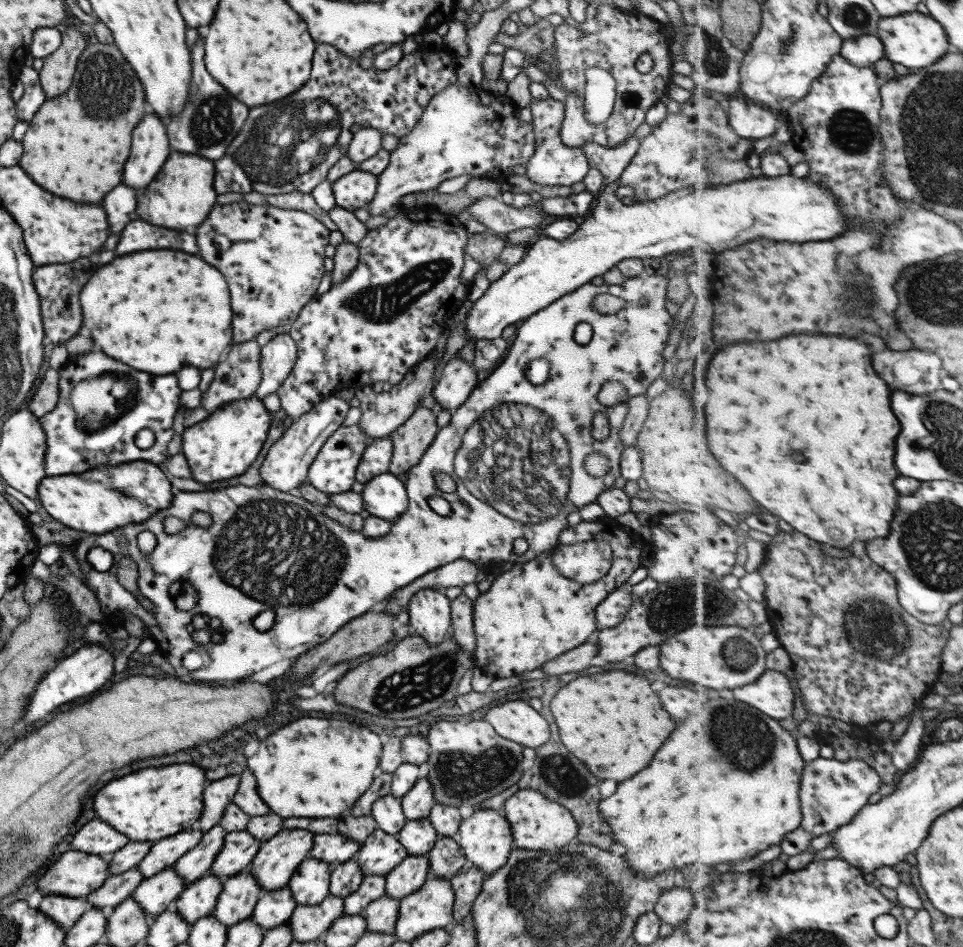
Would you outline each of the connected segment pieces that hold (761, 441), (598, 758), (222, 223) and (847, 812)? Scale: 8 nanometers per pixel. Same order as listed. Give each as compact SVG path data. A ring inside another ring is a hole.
M801 334L801 336L787 336L787 338L779 338L775 342L743 342L743 344L735 344L735 346L729 346L725 348L725 352L717 352L709 372L707 372L707 380L705 380L705 388L707 388L707 424L709 424L709 438L711 438L711 452L719 458L719 462L723 462L723 468L729 470L731 474L735 474L735 478L739 478L739 482L743 482L743 486L747 486L747 490L751 490L751 496L761 504L765 506L769 512L773 512L775 516L780 517L787 522L795 531L799 531L806 534L809 538L817 541L818 543L825 543L835 548L849 548L855 540L863 540L863 542L869 542L873 538L885 538L889 532L891 532L891 522L893 522L893 516L895 516L895 510L899 506L899 494L897 494L897 488L895 488L895 480L899 478L899 470L895 468L895 442L897 442L897 436L901 434L901 422L897 420L897 416L893 414L891 410L891 390L887 388L885 380L881 380L873 368L873 358L871 358L871 350L867 344L859 344L855 340L849 340L849 338L839 338L839 336L807 336L807 334Z
M629 672L575 678L557 690L549 708L563 746L601 780L621 782L637 774L673 730L673 720L661 708L647 678Z
M244 200L230 204L218 204L211 208L211 212L207 214L207 218L203 220L203 224L197 226L195 230L195 240L197 240L197 256L201 256L201 260L205 260L207 264L211 264L213 268L217 268L221 274L223 274L225 282L227 283L230 306L233 310L233 318L231 318L231 344L247 342L251 339L255 340L260 332L265 330L271 330L276 326L290 326L297 318L301 307L305 306L309 299L315 294L315 289L319 286L319 279L323 275L323 248L327 245L326 243L327 229L320 223L317 217L311 216L306 212L300 210L283 210L282 207L276 207L271 205L253 205L246 203ZM216 234L223 234L229 239L231 245L225 252L218 252L213 248L213 236Z
M819 757L813 762L806 763L801 786L801 806L804 818L802 825L797 830L790 832L786 836L786 840L781 842L781 851L788 856L797 856L797 854L807 851L811 846L811 842L817 836L827 834L827 832L833 834L838 828L849 825L869 805L869 798L879 792L881 784L883 784L883 780L881 780L879 772L869 767L859 758L858 760L847 759L847 764L835 760L833 757L830 759Z

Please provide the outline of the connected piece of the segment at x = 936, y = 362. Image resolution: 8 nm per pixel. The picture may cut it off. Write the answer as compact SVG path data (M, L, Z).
M891 349L877 354L875 368L891 388L899 388L913 394L929 394L943 388L941 378L945 374L942 358L933 351Z

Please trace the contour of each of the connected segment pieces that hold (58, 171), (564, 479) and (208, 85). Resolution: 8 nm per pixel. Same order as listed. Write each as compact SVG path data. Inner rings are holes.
M113 44L86 45L79 55L69 88L59 96L46 100L28 120L27 132L22 137L22 155L18 160L25 174L43 190L73 200L99 202L115 184L121 182L123 162L129 154L129 132L143 116L143 88L130 64Z
M644 274L644 275L642 275L642 276L639 276L639 277L633 277L633 278L631 278L631 277L626 277L626 278L625 278L625 279L624 279L624 281L623 281L623 282L622 282L622 284L619 284L619 285L608 285L608 284L606 284L606 283L602 283L602 284L601 284L601 285L597 285L597 286L596 286L596 285L593 285L593 284L591 284L591 283L590 283L590 282L589 282L589 283L585 283L585 284L583 284L583 286L580 286L580 287L579 287L579 288L577 288L577 289L575 289L575 290L574 290L574 291L573 291L573 292L570 292L570 293L569 293L569 294L565 294L565 295L563 295L563 296L562 296L562 297L559 297L559 298L558 298L558 299L557 299L557 301L554 301L554 302L551 302L551 305L548 305L548 306L547 306L547 307L545 307L545 308L543 308L543 309L542 309L542 310L539 310L539 311L538 311L538 312L535 312L535 314L533 314L533 315L531 315L531 317L528 317L528 318L527 318L527 319L525 319L525 320L524 320L524 321L523 321L523 322L520 322L520 323L518 323L518 324L516 324L516 331L515 331L515 332L514 332L514 335L515 335L515 338L513 338L513 342L511 342L511 346L509 346L509 350L507 350L507 354L505 354L505 358L503 358L503 360L501 360L501 361L500 361L500 362L497 362L497 363L498 363L498 364L499 364L499 366L497 366L497 368L495 368L495 370L493 370L493 372L491 372L491 374L489 374L489 376L487 376L487 378L485 378L485 380L483 380L483 381L482 381L482 382L479 382L479 383L478 383L478 384L477 384L477 385L476 385L476 386L475 386L475 387L474 387L474 389L473 389L473 390L472 390L472 391L471 391L471 392L470 392L470 393L469 393L469 396L467 396L467 398L466 398L466 400L465 400L465 401L463 401L463 404L462 404L462 405L459 405L459 406L458 406L458 407L457 407L457 408L456 408L456 409L453 409L453 410L451 410L451 416L450 416L450 419L449 419L449 422L448 422L448 423L447 423L447 424L446 424L446 425L445 425L445 426L442 426L442 427L441 427L441 428L438 428L438 430L437 430L437 434L435 434L435 437L434 437L434 438L433 438L433 441L432 441L432 442L431 442L431 444L429 444L429 447L428 447L428 448L427 448L427 450L425 450L425 452L423 452L423 454L422 454L422 455L421 455L421 458L420 458L420 459L419 459L419 462L416 462L416 463L415 463L415 466L411 466L411 468L410 468L410 469L407 469L407 470L406 470L406 472L405 472L405 473L404 473L404 474L403 474L403 476L402 476L402 477L401 477L401 478L402 478L402 481L403 481L403 486L404 486L404 487L405 487L405 492L406 492L406 495L407 495L407 500L408 500L408 505L407 505L407 508L406 508L406 509L405 509L405 510L404 510L404 511L403 511L403 512L402 512L402 513L401 513L401 514L400 514L400 515L399 515L399 516L398 516L398 517L397 517L397 518L396 518L396 519L395 519L395 520L394 520L394 521L393 521L393 522L391 522L391 526L390 526L390 529L389 529L389 532L388 532L388 533L387 533L387 534L384 534L384 535L383 535L383 536L378 536L378 537L375 537L375 538L369 538L369 537L368 537L368 536L363 536L363 533L362 533L362 532L361 532L361 531L354 531L354 530L351 530L351 529L350 529L350 528L347 528L347 527L346 527L346 526L343 526L343 525L342 525L342 524L339 524L339 523L338 523L338 522L335 522L335 521L334 521L334 520L331 520L331 518L329 518L329 517L328 517L328 516L327 516L327 515L326 515L326 514L325 514L325 513L324 513L324 507L325 507L325 506L323 506L323 505L316 505L316 504L313 504L313 503L310 503L310 502L309 502L309 501L305 501L305 500L304 500L304 498L303 498L303 497L297 497L297 496L292 496L292 495L291 495L291 494L289 494L289 493L287 493L287 492L279 492L279 490L273 490L273 488L269 488L269 486L267 486L267 484L259 484L259 486L257 486L257 488L255 488L255 486L251 486L251 488L249 488L249 486L241 486L241 484L237 484L237 486L229 486L229 488L223 488L223 490L217 490L217 492L195 492L195 494L191 494L191 492L179 492L179 494L177 494L177 496L173 496L173 500L171 500L171 504L170 504L170 505L169 505L169 506L168 506L168 507L167 507L167 508L164 508L164 509L163 509L163 510L158 510L158 511L157 511L157 512L156 512L156 513L155 513L155 514L152 514L152 515L151 515L151 516L150 516L150 517L149 517L149 518L147 518L147 520L146 520L146 521L143 521L143 522L140 522L140 523L139 523L139 524L137 524L137 526L135 526L135 524L129 524L129 526L123 526L123 528L117 528L117 532L106 532L106 533L103 533L103 534L90 534L90 535L89 535L89 536L88 536L88 537L85 537L85 538L84 538L84 539L81 539L81 541L78 541L78 542L77 542L77 543L75 543L75 544L73 544L73 545L74 545L74 547L73 547L73 549L72 549L72 552L71 552L71 553L72 553L72 555L73 555L73 556L74 556L74 559L75 559L75 560L76 560L76 561L77 561L77 564L78 564L78 565L79 565L79 568L80 568L80 571L81 571L81 572L82 572L82 575L81 575L81 579L79 579L79 580L80 580L80 581L81 581L81 582L82 582L82 583L83 583L83 584L85 584L85 586L87 586L87 588L88 588L88 589L89 589L89 590L91 590L91 592L93 592L93 593L94 593L94 595L95 595L95 596L96 596L96 599L97 599L97 600L98 600L98 604L99 604L99 605L100 605L100 611L101 611L101 612L102 612L102 614L103 614L103 618L105 618L105 619L106 619L106 621L108 621L108 622L109 622L109 623L110 623L110 624L112 624L112 625L115 625L115 626L122 626L122 620L123 620L123 616L122 616L122 614L123 614L123 613L131 613L131 614L134 614L134 615L137 615L137 616L138 616L138 617L139 617L139 618L140 618L140 619L141 619L141 620L142 620L142 621L143 621L143 622L144 622L144 625L145 625L145 626L146 626L146 629L147 629L147 630L148 630L148 634L149 634L149 637L151 637L151 638L153 638L153 639L154 639L154 642L155 642L155 644L156 644L156 648L157 648L157 651L158 651L158 652L159 652L159 653L160 653L160 654L161 654L161 655L163 655L163 658L165 658L165 660L167 660L167 662L168 662L168 663L169 663L169 664L170 664L170 665L171 665L171 666L172 666L172 667L173 667L173 668L175 668L175 676L191 676L191 678L193 678L193 680L241 680L241 678L243 678L243 676L245 676L245 678L248 678L248 677L249 677L249 676L251 676L251 674L253 674L253 672L259 672L259 670L263 670L263 668L265 668L265 667L266 667L266 666L271 666L271 664L273 664L273 662L279 662L279 660L283 660L283 658L291 658L291 657L293 657L293 656L294 656L294 657L295 657L295 656L299 656L299 655L300 655L300 654L301 654L301 653L302 653L302 654L303 654L303 653L304 653L304 652L305 652L305 651L307 651L307 650L309 650L309 649L310 649L310 648L313 648L313 647L314 647L314 646L317 646L317 645L318 645L318 644L321 644L321 643L322 643L322 642L323 642L323 641L324 641L324 640L325 640L325 639L328 639L328 638L329 638L329 637L330 637L330 636L331 636L331 635L332 635L332 634L333 634L333 633L334 633L334 632L337 632L337 630L339 630L339 627L340 627L340 626L341 626L341 625L345 625L345 624L346 624L346 622L347 622L347 621L350 621L350 620L351 620L351 619L354 619L354 618L357 618L357 617L358 617L358 616L361 616L361 615L362 615L362 614L363 614L363 613L367 613L367 610L369 610L369 608L371 608L371 606L373 606L373 604L374 604L374 603L375 603L375 602L381 602L381 600L384 600L384 601L385 601L385 600L386 600L386 598L387 598L387 596L388 596L388 595L391 595L391 594L393 594L393 593L394 593L394 592L395 592L395 591L396 591L396 589L399 589L399 588L403 588L403 587L405 587L405 586L406 586L406 585L407 585L407 584L410 584L410 583L411 583L411 582L414 582L414 581L415 581L415 580L416 580L416 578L419 578L419 577L420 577L420 576L421 576L421 575L422 575L422 574L425 574L425 573L426 573L426 572L429 572L429 571L430 571L430 570L433 570L433 569L434 569L434 568L437 568L437 567L438 567L438 566L443 566L443 565L444 565L444 564L447 564L447 563L448 563L448 562L451 562L451 561L452 561L452 560L457 560L457 559L465 559L465 560L468 560L468 561L469 561L469 562L474 562L474 563L475 563L475 564L477 564L477 565L478 565L478 564L485 564L485 562L486 562L486 563L487 563L487 562L491 562L491 561L494 561L494 560L505 560L505 561L511 561L511 560L513 560L513 562L515 562L515 563L519 563L519 562L527 562L527 561L528 561L528 560L531 560L531 559L532 559L532 558L535 558L535 557L537 557L537 556L538 556L538 554L541 554L541 553L542 553L542 552L545 552L545 551L546 551L546 550L549 550L549 549L550 549L550 548L555 548L555 543L556 543L556 542L557 542L557 539L558 539L558 534L559 534L559 533L560 533L560 532L561 532L561 531L562 531L562 530L563 530L563 529L564 529L564 528L565 528L565 527L567 527L567 526L568 526L568 522L567 522L567 521L566 521L566 515L567 515L567 514L568 514L568 513L569 513L569 512L577 512L577 511L578 511L578 509L580 509L580 508L581 508L581 507L582 507L582 506L585 506L585 505L587 505L587 504L591 504L591 503L595 503L595 502L596 502L596 498L597 498L597 496L598 496L598 494L599 494L599 493L600 493L600 492L601 492L601 491L604 491L604 490L607 490L607 489L608 489L608 488L611 488L611 487L612 487L612 486L613 486L613 480L615 480L615 478L617 478L617 477L618 477L618 476L620 476L620 474L619 474L619 471L620 471L620 468L619 468L619 461L620 461L620 454L621 454L621 451L623 451L623 450L624 450L624 447L623 447L623 444L621 444L621 442L619 442L619 436L618 436L618 432L619 432L619 429L620 429L620 428L621 428L621 425L622 425L622 422L623 422L623 419L624 419L624 418L625 418L625 417L626 417L626 414L627 414L627 411L628 411L628 405L627 405L627 404L626 404L626 403L624 403L624 402L618 402L618 403L617 403L617 404L613 404L613 406L608 406L608 407L606 407L606 406L605 406L605 405L602 405L602 404L601 404L601 403L600 403L600 402L599 402L599 401L598 401L598 400L597 400L597 399L596 399L596 394L597 394L597 391L598 391L598 390L599 390L599 388L601 388L601 386L603 386L603 384L605 384L605 382L619 382L619 384L621 384L621 386L623 386L623 388L624 388L624 389L625 389L625 392L626 392L626 393L627 393L627 396L629 396L629 397L634 397L634 396L637 396L637 395L638 395L638 394L647 394L647 392L648 392L648 391L649 391L649 386L650 386L650 384L651 384L651 382L653 382L653 380L655 380L655 379L657 379L657 378L658 378L658 377L660 377L660 375L661 375L661 372L662 372L662 370L663 370L663 368L664 368L664 362L663 362L663 360L662 360L662 358L661 358L661 352L663 352L663 348L665 348L665 345L666 345L666 344L667 344L667 343L669 343L669 342L670 342L670 341L672 341L672 340L673 340L673 339L674 339L674 338L675 338L675 337L676 337L676 336L677 336L677 333L678 333L678 330L679 330L679 326L680 326L680 319L674 319L674 318L672 318L672 317L671 317L671 316L669 316L669 314L668 314L668 313L667 313L667 310L665 310L665 299L666 299L666 298L667 298L667 297L666 297L666 282L667 282L667 276L663 276L663 275L646 275L646 274ZM597 293L599 293L599 294L610 294L610 295L613 295L613 296L616 296L616 297L617 297L617 298L620 298L620 299L621 299L621 300L623 300L623 302L625 302L625 306L623 306L623 308L621 308L621 310L619 310L619 312L617 312L617 314L599 314L599 313L597 313L597 312L595 312L595 310L593 310L593 308L591 308L591 302L593 302L593 297L594 297L594 296L595 296L595 295L596 295L596 294L597 294ZM641 298L643 298L643 300L646 300L646 301L647 301L647 304L639 304L639 302L638 302L638 301L639 301L639 300L641 300ZM583 322L584 322L584 323L587 323L587 324L589 324L589 325L591 325L591 331L592 331L592 334L591 334L591 340L589 340L589 342L588 342L588 343L587 343L587 344L585 344L585 345L579 345L579 344L576 344L576 343L575 343L575 341L574 341L574 339L573 339L573 334L574 334L574 328L575 328L575 325L577 325L577 324L578 324L578 323L583 323ZM541 357L543 357L543 358L544 358L544 359L545 359L545 360L547 360L547 362L549 362L549 374L547 374L547 380L545 380L545 382L543 382L543 383L541 383L541 384L536 384L536 385L535 385L535 386L533 386L533 384L529 384L529 382L527 382L527 380L525 380L525 376L523 376L523 372L525 372L525 368L527 368L527 362L531 362L531 360L535 360L535 358L541 358ZM596 412L602 412L602 413L603 413L603 414L605 414L605 416L607 416L607 420L608 420L608 421L609 421L609 437L607 437L607 440L603 440L603 442L599 442L599 440L595 440L595 439L593 439L593 437L591 437L591 433L590 433L590 430L591 430L591 419L592 419L592 418L593 418L593 414L595 414L595 413L596 413ZM592 452L598 452L598 453L599 453L599 454L602 454L602 455L603 455L603 456L606 456L606 457L607 457L607 462L608 462L608 464L606 464L606 465L607 465L607 466L608 466L608 471L607 471L607 472L606 472L606 473L605 473L605 474L603 474L603 475L599 475L599 476L595 476L595 475L591 475L591 474L587 474L587 473L586 473L586 472L585 472L585 469L584 469L584 468L583 468L583 461L584 461L584 458L585 458L585 455L586 455L586 454L589 454L589 453L592 453ZM436 472L444 472L444 473L445 473L445 474L448 474L448 475L449 475L449 476L450 476L450 477L453 477L453 480L454 480L454 483L455 483L455 490L454 490L454 492L449 492L449 493L447 493L447 492L442 492L442 491L441 491L441 490L439 490L439 489L437 489L437 486L436 486L436 485L435 485L435 480L434 480L434 479L433 479L433 475L434 475L434 474L435 474L435 473L436 473ZM427 496L440 496L440 497L442 497L442 498L443 498L443 500L447 500L447 502L448 502L448 503L449 503L449 506L450 506L450 508L451 508L451 514L450 514L450 515L447 515L447 516L445 516L445 517L443 517L443 516L440 516L440 515L437 515L437 514L436 514L436 513L435 513L435 512L434 512L434 511L433 511L433 510L432 510L432 509L431 509L431 508L430 508L430 507L429 507L429 505L427 505L427 500L425 500L425 498L427 498ZM195 510L201 510L201 512L207 512L207 514L209 514L209 516L211 516L211 520L213 520L213 522L211 522L211 526L207 526L207 527L205 527L205 528L201 528L201 526L193 526L193 524L192 524L192 523L191 523L191 521L189 521L189 520L190 520L190 519L189 519L189 518L191 518L191 514L195 514ZM167 516L175 516L175 518L179 518L179 520L184 520L184 521L186 521L186 526L185 526L185 527L184 527L184 528L183 528L183 529L182 529L182 530L179 530L179 532L177 532L177 533L175 533L175 534L168 534L168 533L165 533L165 532L164 532L164 531L163 531L163 520L165 520L165 518L167 518ZM142 530L149 530L149 532L151 532L151 534L154 534L154 537L155 537L155 538L156 538L156 545L155 545L155 546L154 546L154 547L153 547L153 551L152 551L152 552L151 552L151 553L149 553L149 555L147 555L147 556L145 556L145 555L143 555L143 554L142 554L142 553L141 553L141 552L140 552L140 551L139 551L139 549L137 549L137 545L136 545L136 534L139 534L139 532L141 532L141 531L142 531ZM117 538L125 538L125 542L127 542L127 545L126 545L126 546L125 546L125 549L121 549L121 548L120 548L120 547L119 547L119 545L117 545ZM515 538L523 538L523 540L525 540L525 542L526 542L526 543L527 543L527 550L526 550L526 551L525 551L525 552L523 552L523 553L522 553L522 554L517 554L517 555L513 555L513 553L512 553L512 546L511 546L511 542L512 542L512 541L513 541L513 540L515 540ZM94 546L99 546L99 547L101 547L101 548L104 548L104 549L105 549L105 550L106 550L106 551L107 551L107 552L110 552L110 553L111 553L111 556L112 556L112 557L113 557L113 564L112 564L112 565L111 565L111 568L109 568L109 570L106 570L106 571L105 571L105 572L99 572L99 571L98 571L98 570L93 570L93 568L91 568L91 566L89 566L89 564L87 564L87 560L85 560L85 554L87 554L87 550L91 550L91 548L93 548L93 547L94 547ZM121 558L131 558L131 560L133 560L133 561L134 561L134 562L135 562L135 566L136 566L136 567L137 567L137 572L138 572L138 576L137 576L137 583L136 583L136 585L137 585L137 590L139 590L139 594L141 594L141 600L147 600L147 602L149 602L149 604L151 604L151 608L149 608L149 610L145 610L145 608L143 608L143 604L141 604L141 600L137 600L137 598L136 598L136 597L135 597L135 596L134 596L134 595L133 595L133 594L132 594L132 593L131 593L131 592L129 592L129 591L127 591L127 590L126 590L126 589L125 589L125 588L124 588L124 587L121 587L121 585L119 585L119 584L118 584L118 582L117 582L117 578L116 578L116 575L115 575L115 569L116 569L116 568L117 568L117 565L118 565L118 563L117 563L117 562L119 562L119 560L121 560ZM175 582L181 582L181 583L189 583L189 585L191 585L191 587L193 587L193 588L194 588L194 589L195 589L195 590L196 590L196 594L198 594L198 602L197 602L197 608L195 608L195 610L193 610L193 612L194 612L194 613L191 613L191 612L185 612L185 611L182 611L182 610L179 610L179 609L178 609L178 608L177 608L177 607L176 607L176 606L175 606L175 605L174 605L174 602L173 602L173 599L172 599L172 596L171 596L171 595L170 595L170 592L169 592L169 587L171 587L171 584L173 584L173 583L175 583ZM263 610L273 610L273 612L269 612L269 616L271 616L271 618L268 618L268 622L267 622L267 625L266 625L266 630L261 630L261 631L259 631L259 630L257 630L257 629L256 629L256 628L255 628L255 627L254 627L254 626L253 626L253 625L252 625L252 620L253 620L253 618L256 618L256 617L257 617L257 616L260 616L260 615L265 615L265 614L267 614L267 612L263 612ZM195 613L198 613L198 614L205 614L205 616L208 616L208 617L209 617L209 618L217 618L217 620L219 620L219 622L221 622L221 624L220 624L220 626L221 626L221 627L222 627L222 630L224 630L224 632L223 632L223 633L224 633L224 634L225 634L225 636L226 636L226 638L229 638L229 642L225 642L225 640L222 640L222 641L219 641L219 642L218 642L218 643L211 643L211 642L208 642L208 643L205 643L205 645L200 645L200 644L197 644L197 643L195 643L195 642L194 642L194 641L193 641L193 640L192 640L192 639L191 639L191 632L192 632L192 630L193 630L193 627L191 627L191 626L190 626L190 620L191 620L191 617L192 617L192 615L193 615L193 614L195 614ZM191 650L194 650L194 651L197 651L197 652L199 652L199 653L200 653L200 654L202 654L202 656L203 656L203 657L204 657L204 664L202 664L202 665L201 665L201 666L200 666L200 667L199 667L199 668L198 668L198 669L196 669L196 670L185 670L185 667L183 667L183 665L181 665L181 658L183 658L183 654L187 654L187 652L191 652Z
M195 42L189 48L191 56L190 83L188 84L185 106L177 114L169 117L166 132L168 144L177 152L199 155L214 161L223 156L224 150L237 136L243 120L247 116L247 108L241 102L235 102L231 94L223 86L219 86L203 68L203 44Z

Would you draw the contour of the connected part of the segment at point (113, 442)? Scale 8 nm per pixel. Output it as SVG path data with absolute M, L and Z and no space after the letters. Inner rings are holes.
M93 350L69 355L66 361L58 372L56 405L51 412L38 417L45 436L43 466L47 476L81 474L103 462L107 466L117 466L117 463L140 460L157 465L168 457L167 444L176 436L171 429L173 415L182 409L179 403L182 390L177 388L171 374L135 374L133 368ZM141 428L149 428L155 435L155 441L147 450L135 446L135 435Z

